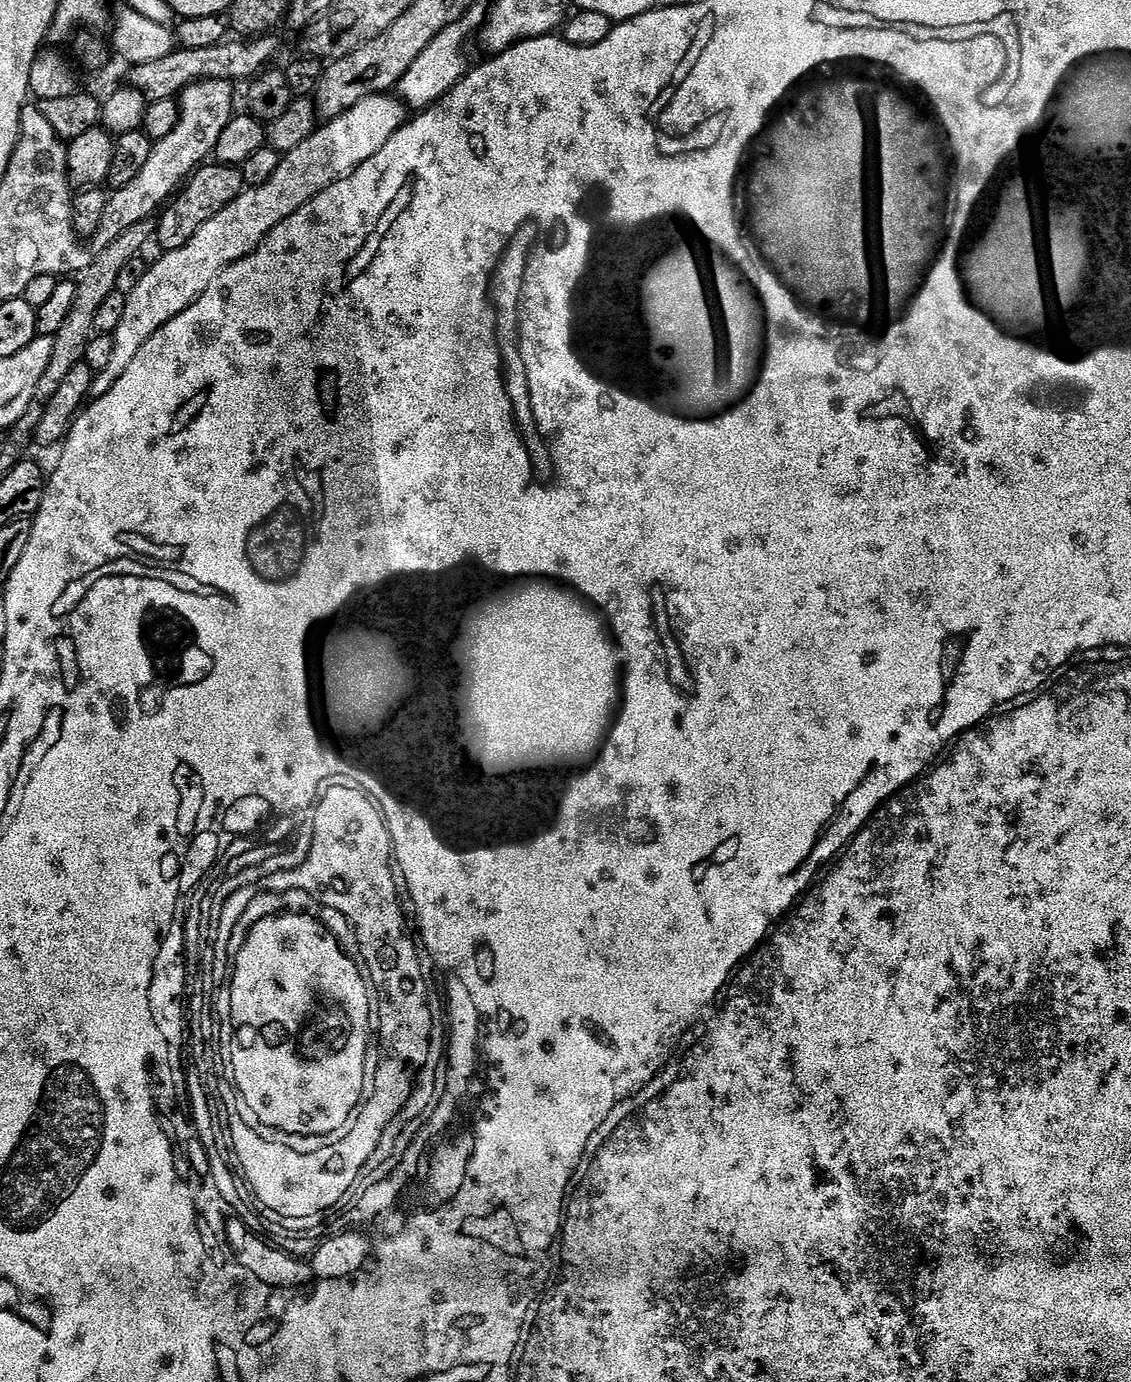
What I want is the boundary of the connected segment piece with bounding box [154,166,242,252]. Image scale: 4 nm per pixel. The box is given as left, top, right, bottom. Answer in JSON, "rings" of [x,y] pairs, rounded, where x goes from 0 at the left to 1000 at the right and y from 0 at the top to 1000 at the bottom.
{"rings":[[[191,120],[188,122],[188,124],[174,124],[148,145],[147,150],[141,154],[141,160],[137,160],[136,162],[136,174],[137,176],[142,177],[145,182],[153,182],[164,178],[164,175],[168,175],[168,172],[172,172],[173,167],[182,164],[182,161],[186,161],[186,158],[189,158],[193,152],[199,151],[208,142],[212,141],[214,134],[212,134],[211,121]]]}

